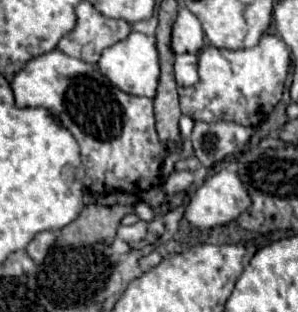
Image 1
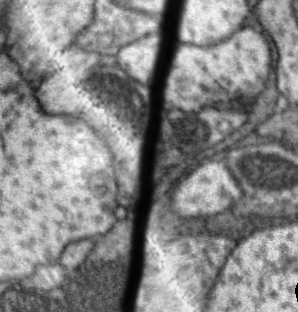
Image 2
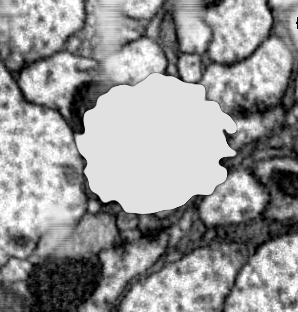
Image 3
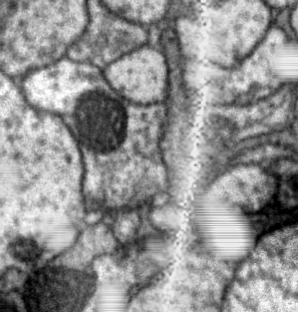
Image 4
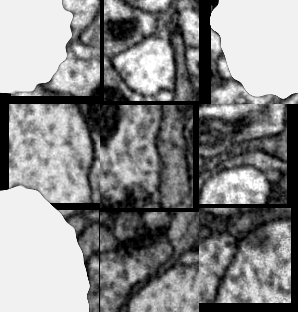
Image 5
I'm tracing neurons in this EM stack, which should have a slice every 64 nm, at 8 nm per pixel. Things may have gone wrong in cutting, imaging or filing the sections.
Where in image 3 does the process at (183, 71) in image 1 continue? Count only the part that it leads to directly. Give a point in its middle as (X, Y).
(190, 67)

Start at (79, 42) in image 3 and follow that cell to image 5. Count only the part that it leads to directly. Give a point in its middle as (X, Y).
(115, 26)

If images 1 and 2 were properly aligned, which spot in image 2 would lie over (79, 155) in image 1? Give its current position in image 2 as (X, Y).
(110, 165)

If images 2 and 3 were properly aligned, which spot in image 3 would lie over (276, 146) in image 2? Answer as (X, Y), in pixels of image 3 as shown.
(290, 155)

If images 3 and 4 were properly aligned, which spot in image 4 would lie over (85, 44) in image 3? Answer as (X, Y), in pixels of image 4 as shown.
(84, 51)

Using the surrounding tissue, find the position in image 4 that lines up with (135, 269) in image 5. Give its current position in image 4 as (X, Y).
(135, 272)

